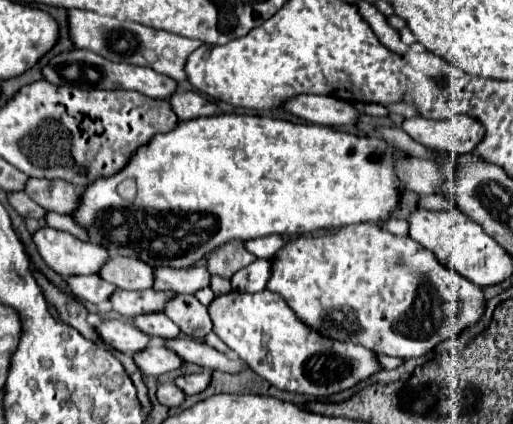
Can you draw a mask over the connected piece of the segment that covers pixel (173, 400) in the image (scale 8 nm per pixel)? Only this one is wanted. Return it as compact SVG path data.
M158 384L156 396L164 406L180 406L186 398L186 394L182 390L178 390L176 384Z

